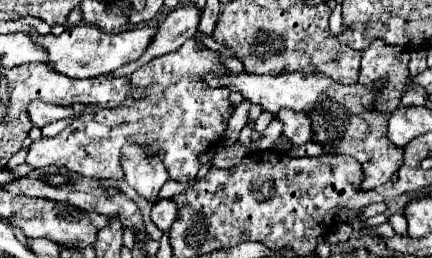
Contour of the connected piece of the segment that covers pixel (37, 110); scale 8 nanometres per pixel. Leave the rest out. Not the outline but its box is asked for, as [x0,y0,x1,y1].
[27,101,73,127]

